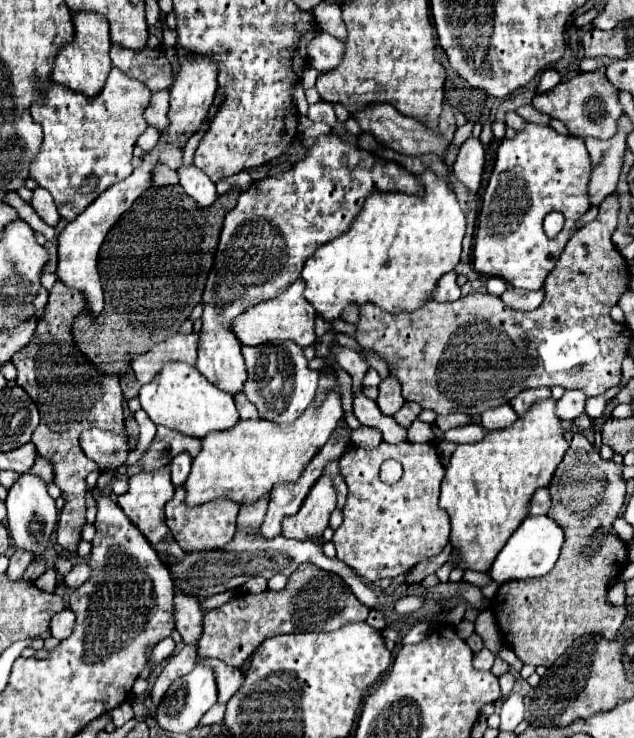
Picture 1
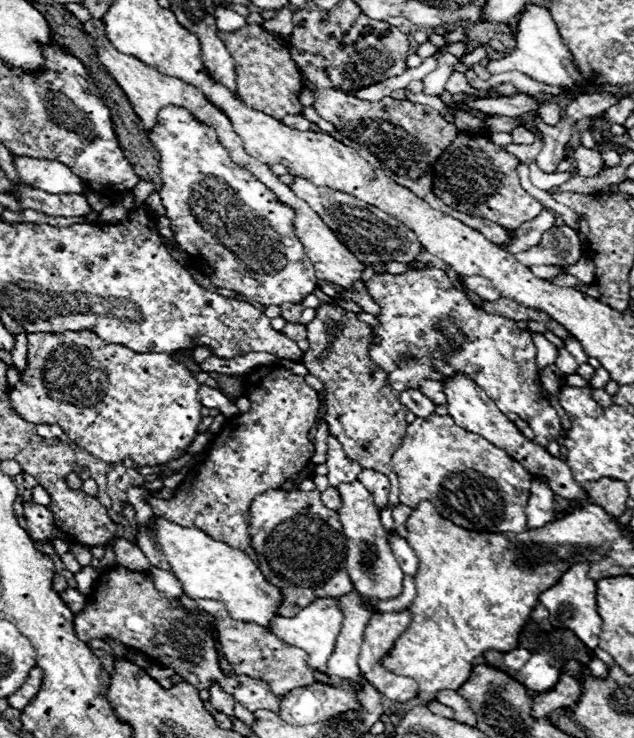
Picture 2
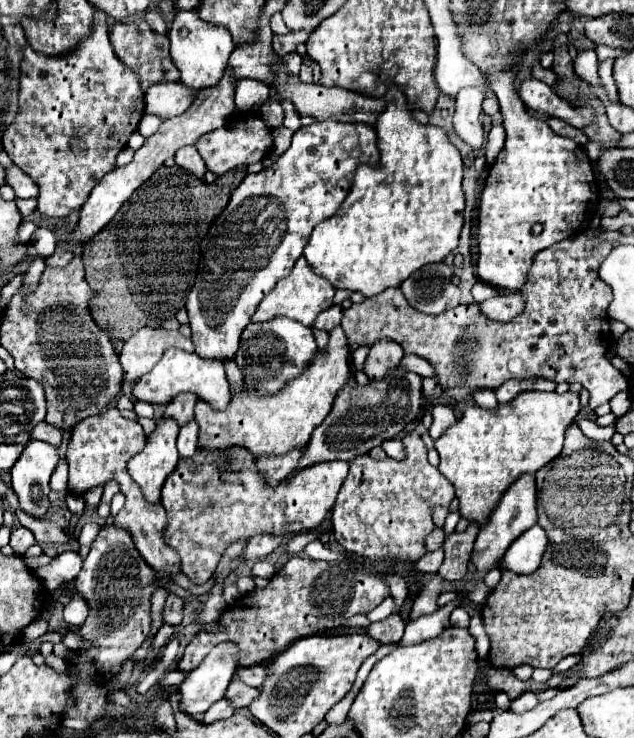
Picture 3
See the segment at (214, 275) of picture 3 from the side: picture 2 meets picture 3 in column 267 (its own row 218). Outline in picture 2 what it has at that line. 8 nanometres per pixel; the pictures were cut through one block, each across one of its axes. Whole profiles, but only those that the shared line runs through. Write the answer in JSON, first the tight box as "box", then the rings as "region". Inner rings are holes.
{"box":[148,106,316,306],"region":[[[166,106],[162,108],[162,112],[158,112],[158,120],[154,124],[154,128],[148,132],[150,142],[154,144],[154,148],[160,152],[160,176],[162,176],[162,190],[160,190],[160,198],[162,204],[166,208],[166,216],[172,222],[172,232],[174,232],[174,240],[180,244],[182,250],[186,250],[190,256],[198,256],[196,260],[200,262],[200,272],[204,276],[208,276],[216,288],[228,288],[234,290],[236,294],[242,294],[254,302],[260,302],[264,306],[268,304],[276,304],[282,306],[284,302],[300,302],[306,294],[310,294],[316,288],[316,276],[314,276],[314,264],[310,262],[310,258],[304,252],[304,246],[300,244],[298,236],[294,234],[294,210],[286,204],[282,204],[280,200],[274,200],[274,194],[270,194],[270,188],[266,188],[256,176],[252,176],[252,172],[248,172],[246,168],[234,164],[234,160],[230,160],[226,148],[218,142],[218,136],[214,132],[214,128],[198,122],[190,112],[186,112],[186,108],[178,108],[178,106]]]}

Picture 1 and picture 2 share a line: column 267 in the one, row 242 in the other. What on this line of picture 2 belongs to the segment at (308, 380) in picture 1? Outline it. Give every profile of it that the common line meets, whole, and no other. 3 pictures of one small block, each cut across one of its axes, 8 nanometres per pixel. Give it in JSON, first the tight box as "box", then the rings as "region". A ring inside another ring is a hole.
{"box":[290,176,422,264],"region":[[[298,176],[290,184],[290,190],[300,200],[306,200],[306,204],[310,204],[310,208],[334,230],[338,240],[342,240],[346,244],[346,248],[350,252],[354,252],[354,256],[358,256],[358,260],[362,260],[366,264],[412,262],[416,258],[416,254],[422,250],[422,244],[418,242],[416,234],[412,230],[408,230],[402,222],[398,222],[394,216],[388,216],[386,212],[382,212],[370,204],[364,204],[362,200],[358,200],[354,196],[346,196],[346,194],[326,188],[326,186],[310,184],[308,180],[298,178]]]}

